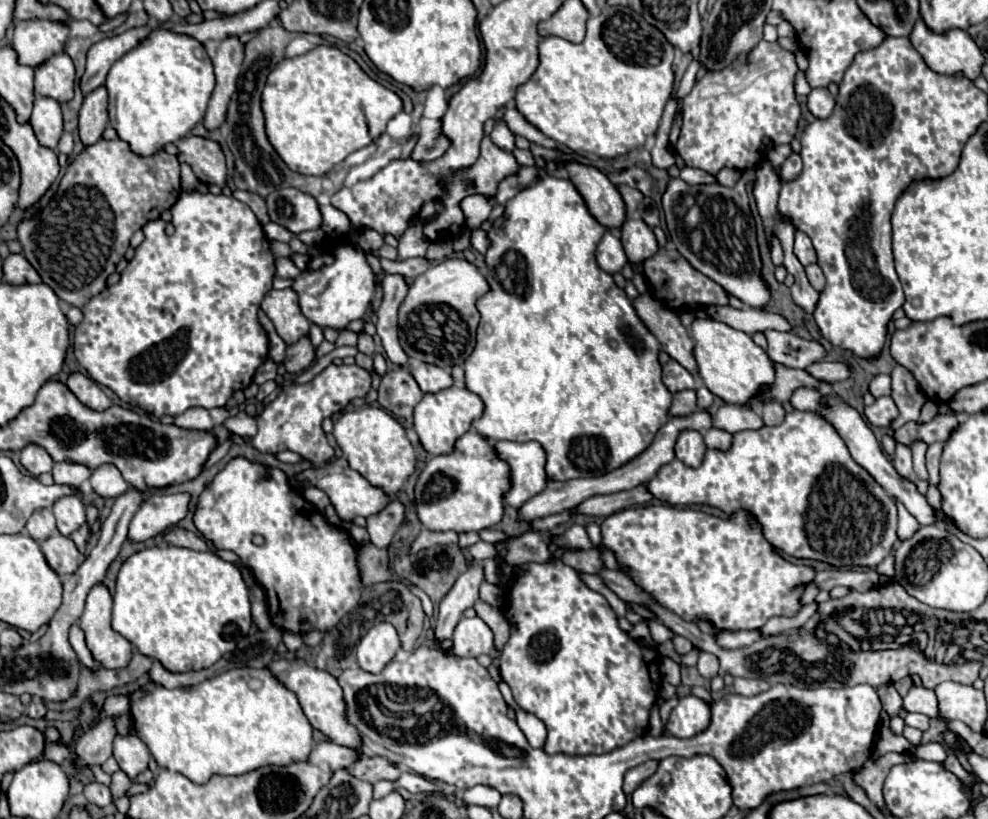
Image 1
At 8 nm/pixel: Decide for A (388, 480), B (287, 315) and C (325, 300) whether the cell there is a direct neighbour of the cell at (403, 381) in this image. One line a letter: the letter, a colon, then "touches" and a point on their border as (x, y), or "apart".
A: touches (389, 412)
B: apart
C: apart

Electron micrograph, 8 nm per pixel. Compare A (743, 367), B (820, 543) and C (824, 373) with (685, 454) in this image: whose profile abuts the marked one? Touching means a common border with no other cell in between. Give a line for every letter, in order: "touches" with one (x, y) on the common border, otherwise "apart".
A: apart
B: touches (688, 464)
C: apart

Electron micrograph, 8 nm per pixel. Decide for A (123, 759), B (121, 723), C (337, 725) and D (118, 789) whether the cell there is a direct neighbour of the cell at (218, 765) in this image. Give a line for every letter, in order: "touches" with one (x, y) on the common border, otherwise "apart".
A: touches (144, 743)
B: touches (132, 722)
C: touches (293, 694)
D: apart

